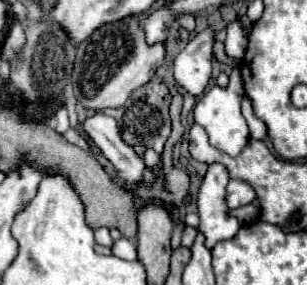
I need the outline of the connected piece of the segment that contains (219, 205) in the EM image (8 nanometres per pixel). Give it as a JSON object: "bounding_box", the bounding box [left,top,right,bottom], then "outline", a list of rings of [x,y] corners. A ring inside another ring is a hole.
{"bounding_box":[197,164,241,250],"outline":[[[211,164],[197,196],[199,208],[199,226],[197,230],[205,236],[205,244],[211,250],[217,242],[231,240],[241,224],[237,218],[227,214],[225,204],[225,186],[229,182],[229,172],[221,164]]]}

